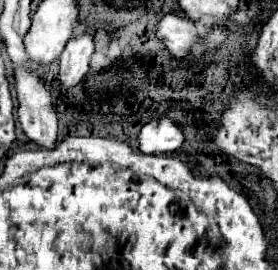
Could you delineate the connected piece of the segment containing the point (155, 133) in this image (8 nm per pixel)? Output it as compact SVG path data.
M170 117L152 119L146 123L138 137L138 147L142 153L158 155L158 153L172 153L180 149L184 143L184 131L180 125Z

